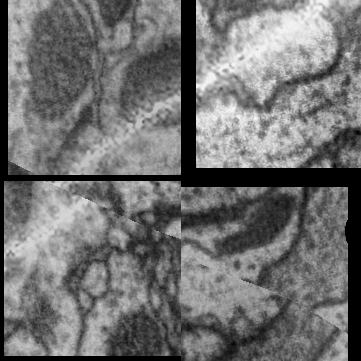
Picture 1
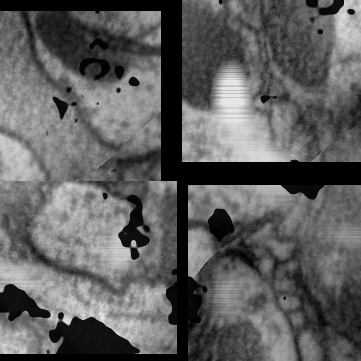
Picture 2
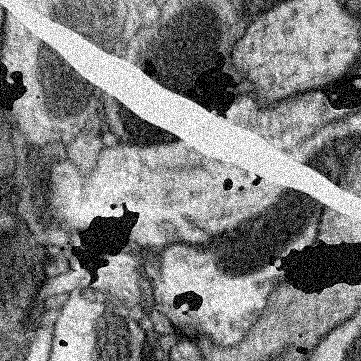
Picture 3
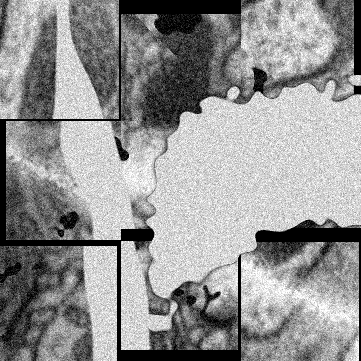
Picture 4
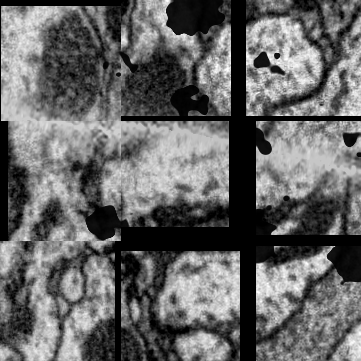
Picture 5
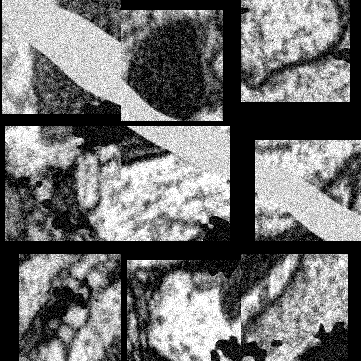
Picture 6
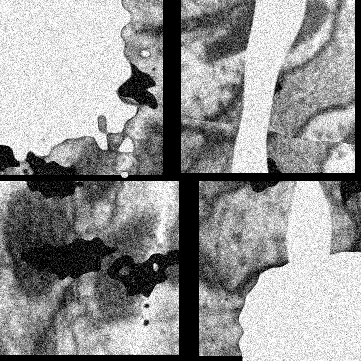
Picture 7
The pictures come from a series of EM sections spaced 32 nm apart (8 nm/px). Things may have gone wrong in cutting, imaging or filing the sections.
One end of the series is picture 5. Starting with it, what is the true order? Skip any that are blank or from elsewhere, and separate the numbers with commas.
5, 1, 7, 6, 2, 4, 3

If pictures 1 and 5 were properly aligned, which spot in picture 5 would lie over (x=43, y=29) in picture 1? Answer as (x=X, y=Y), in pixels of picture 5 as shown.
(x=51, y=41)

